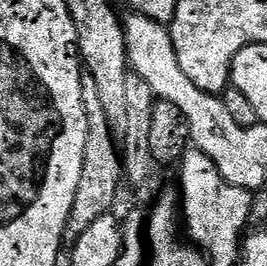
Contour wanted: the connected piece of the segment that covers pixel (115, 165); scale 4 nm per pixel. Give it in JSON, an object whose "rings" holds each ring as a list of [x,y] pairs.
{"rings":[[[84,75],[81,82],[81,99],[85,106],[87,137],[85,162],[81,166],[81,182],[77,182],[77,198],[73,198],[73,210],[67,219],[66,239],[71,242],[81,238],[81,234],[93,225],[93,222],[114,209],[115,199],[119,196],[119,182],[124,179],[116,137],[109,126],[109,118],[105,118],[105,110],[101,107],[97,82],[93,82],[93,78],[89,75]]]}

